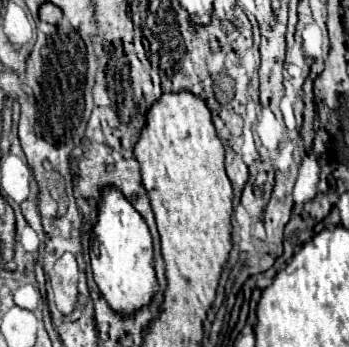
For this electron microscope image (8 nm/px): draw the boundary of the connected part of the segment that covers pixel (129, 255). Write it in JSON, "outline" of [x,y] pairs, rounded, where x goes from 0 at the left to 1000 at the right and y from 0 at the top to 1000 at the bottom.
{"outline":[[[301,539],[289,556],[284,625],[278,648],[266,654],[255,723],[272,816],[318,890],[330,890],[330,902],[347,914],[387,908],[450,850],[456,816],[438,775],[438,700],[427,654],[330,539]]]}

